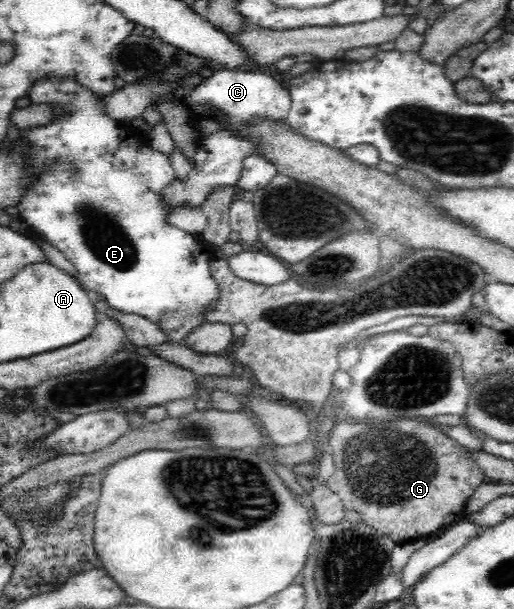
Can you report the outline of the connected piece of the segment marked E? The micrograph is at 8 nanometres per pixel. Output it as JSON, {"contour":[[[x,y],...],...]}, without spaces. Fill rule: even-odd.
{"contour":[[[57,77],[54,79],[41,78],[25,95],[31,104],[49,104],[53,106],[53,110],[57,112],[55,119],[41,125],[41,127],[31,127],[20,131],[20,138],[25,139],[25,143],[29,143],[29,147],[33,147],[33,167],[49,167],[49,171],[45,171],[45,179],[41,179],[41,183],[37,183],[37,187],[29,189],[29,195],[25,195],[25,199],[21,199],[21,203],[17,203],[17,219],[23,221],[23,225],[19,225],[31,235],[35,235],[38,239],[49,243],[63,253],[67,261],[70,261],[77,270],[78,279],[86,291],[95,291],[100,293],[104,300],[107,301],[109,308],[117,310],[123,314],[135,314],[153,323],[156,323],[170,338],[172,343],[181,343],[189,333],[201,325],[203,315],[207,313],[212,302],[220,297],[220,289],[217,287],[216,280],[212,278],[209,271],[209,262],[211,259],[211,249],[205,242],[195,242],[193,234],[183,231],[174,225],[171,225],[167,218],[172,212],[165,201],[162,201],[162,191],[176,181],[176,173],[170,164],[169,158],[160,151],[149,147],[149,143],[145,138],[141,138],[131,131],[127,124],[119,119],[113,119],[106,111],[104,111],[104,103],[102,96],[94,94],[86,89],[85,86],[78,85],[69,77]]]}

